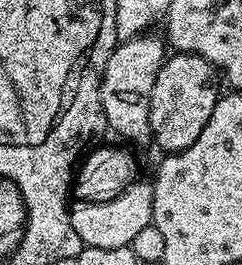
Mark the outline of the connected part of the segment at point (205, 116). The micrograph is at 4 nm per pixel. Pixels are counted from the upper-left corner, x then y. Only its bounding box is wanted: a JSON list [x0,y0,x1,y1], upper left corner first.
[151,52,219,154]

